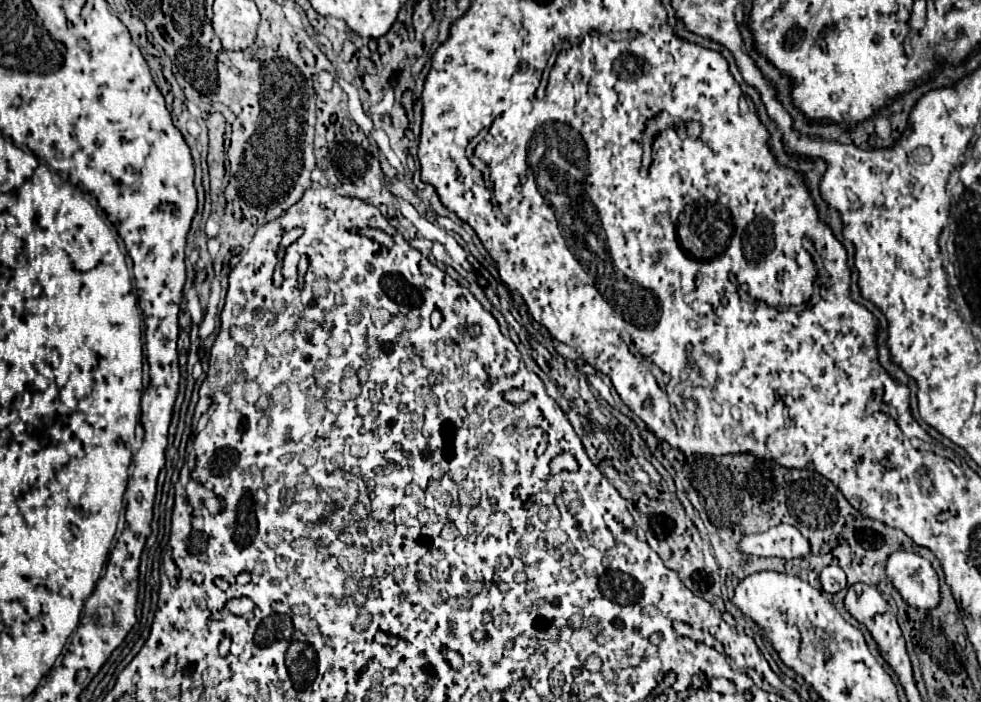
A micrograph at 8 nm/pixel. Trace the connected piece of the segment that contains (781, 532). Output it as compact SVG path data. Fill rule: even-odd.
M779 524L775 528L769 528L767 532L743 534L737 542L737 550L751 556L777 556L790 560L807 556L810 544L795 526Z

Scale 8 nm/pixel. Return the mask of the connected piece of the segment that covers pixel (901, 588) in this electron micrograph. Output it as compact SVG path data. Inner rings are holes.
M893 552L887 576L909 606L931 610L939 602L939 580L933 566L915 552Z

